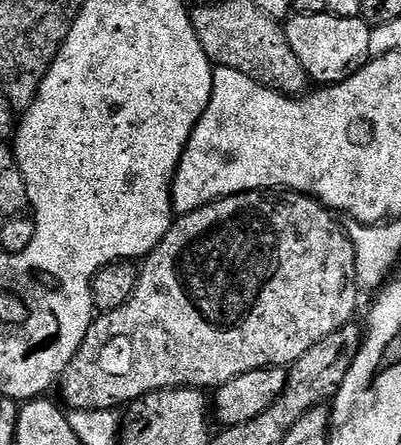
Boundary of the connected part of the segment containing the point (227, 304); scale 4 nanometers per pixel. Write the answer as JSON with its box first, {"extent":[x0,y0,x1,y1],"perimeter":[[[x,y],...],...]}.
{"extent":[60,191,360,409],"perimeter":[[[251,191],[237,193],[231,197],[222,197],[218,201],[210,201],[196,211],[183,213],[170,226],[164,239],[141,262],[138,269],[138,282],[134,294],[120,307],[95,316],[90,322],[84,343],[76,351],[76,355],[68,363],[60,378],[61,400],[70,409],[112,409],[129,406],[131,401],[140,399],[149,393],[161,389],[201,389],[213,391],[219,385],[228,383],[244,371],[252,371],[269,365],[289,367],[294,364],[304,351],[316,347],[320,339],[328,339],[332,331],[351,324],[355,320],[354,312],[358,309],[360,290],[356,279],[356,251],[354,244],[342,229],[339,218],[327,209],[321,201],[313,197],[293,191]]]}

